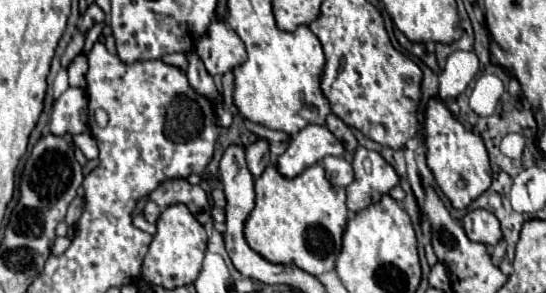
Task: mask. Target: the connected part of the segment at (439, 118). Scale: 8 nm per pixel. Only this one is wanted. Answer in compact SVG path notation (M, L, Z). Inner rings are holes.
M431 97L425 107L425 147L427 147L427 165L435 175L437 185L451 201L453 207L467 207L473 199L477 199L491 185L491 167L485 143L479 133L467 131L465 125L453 117L449 107L439 99ZM465 177L467 185L457 187L457 179Z

